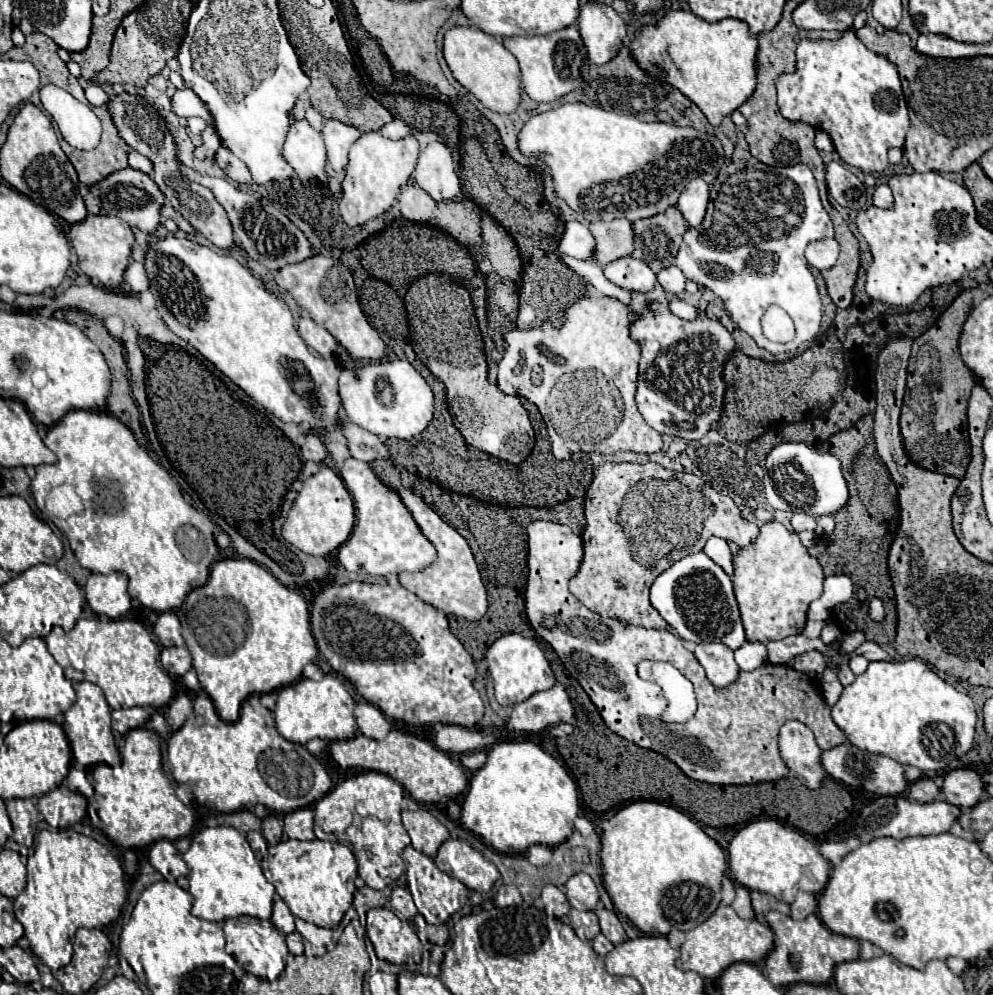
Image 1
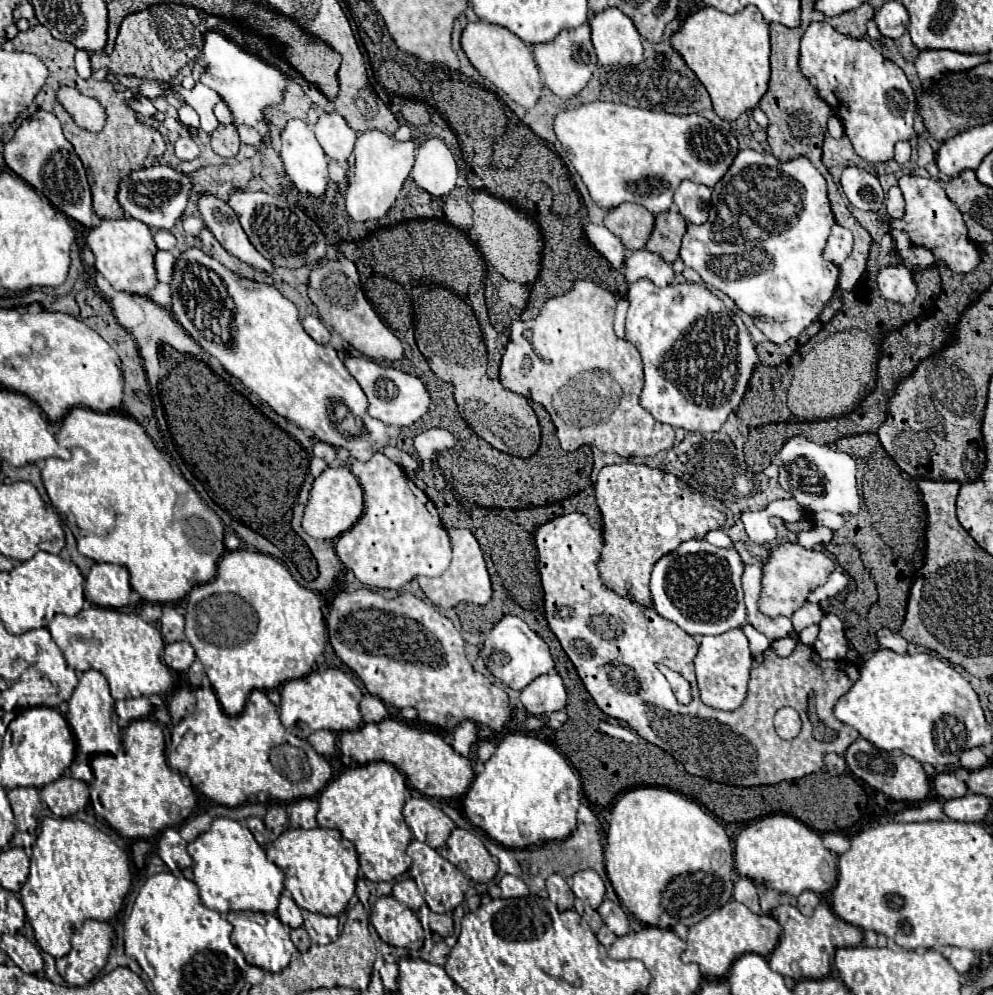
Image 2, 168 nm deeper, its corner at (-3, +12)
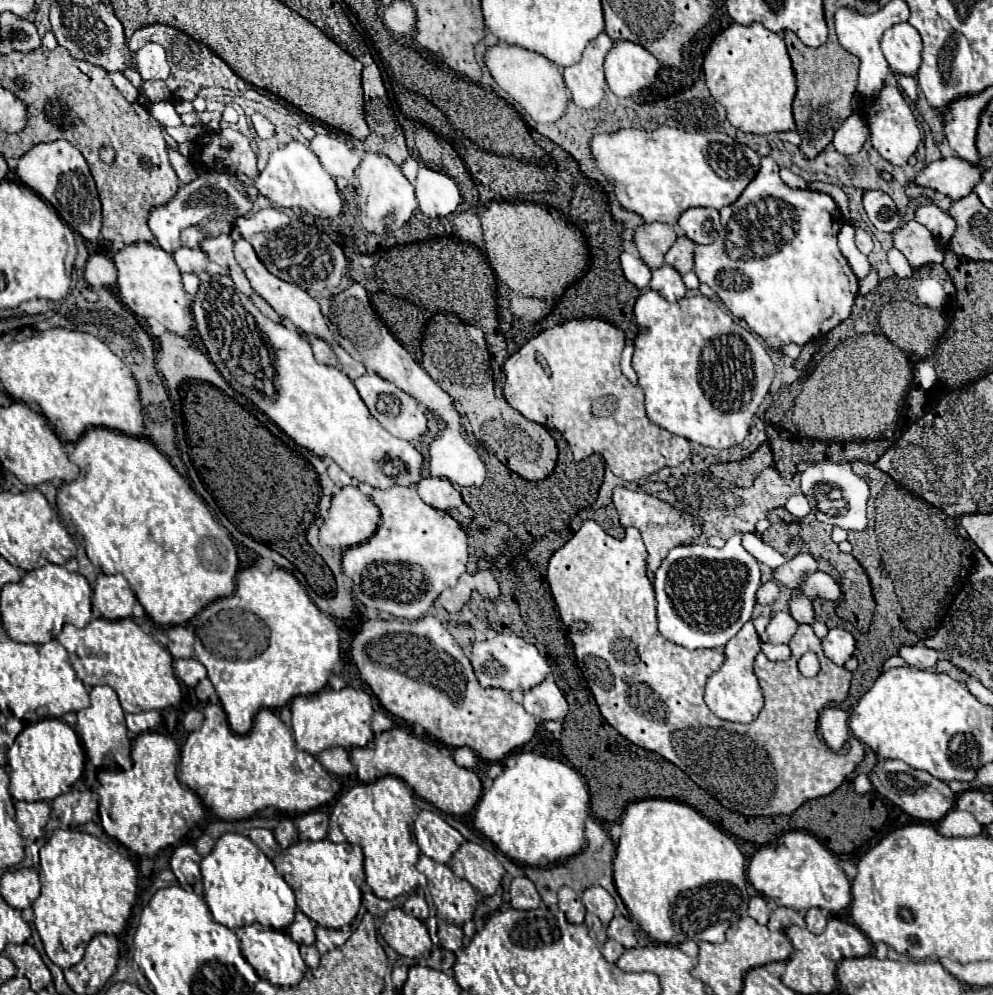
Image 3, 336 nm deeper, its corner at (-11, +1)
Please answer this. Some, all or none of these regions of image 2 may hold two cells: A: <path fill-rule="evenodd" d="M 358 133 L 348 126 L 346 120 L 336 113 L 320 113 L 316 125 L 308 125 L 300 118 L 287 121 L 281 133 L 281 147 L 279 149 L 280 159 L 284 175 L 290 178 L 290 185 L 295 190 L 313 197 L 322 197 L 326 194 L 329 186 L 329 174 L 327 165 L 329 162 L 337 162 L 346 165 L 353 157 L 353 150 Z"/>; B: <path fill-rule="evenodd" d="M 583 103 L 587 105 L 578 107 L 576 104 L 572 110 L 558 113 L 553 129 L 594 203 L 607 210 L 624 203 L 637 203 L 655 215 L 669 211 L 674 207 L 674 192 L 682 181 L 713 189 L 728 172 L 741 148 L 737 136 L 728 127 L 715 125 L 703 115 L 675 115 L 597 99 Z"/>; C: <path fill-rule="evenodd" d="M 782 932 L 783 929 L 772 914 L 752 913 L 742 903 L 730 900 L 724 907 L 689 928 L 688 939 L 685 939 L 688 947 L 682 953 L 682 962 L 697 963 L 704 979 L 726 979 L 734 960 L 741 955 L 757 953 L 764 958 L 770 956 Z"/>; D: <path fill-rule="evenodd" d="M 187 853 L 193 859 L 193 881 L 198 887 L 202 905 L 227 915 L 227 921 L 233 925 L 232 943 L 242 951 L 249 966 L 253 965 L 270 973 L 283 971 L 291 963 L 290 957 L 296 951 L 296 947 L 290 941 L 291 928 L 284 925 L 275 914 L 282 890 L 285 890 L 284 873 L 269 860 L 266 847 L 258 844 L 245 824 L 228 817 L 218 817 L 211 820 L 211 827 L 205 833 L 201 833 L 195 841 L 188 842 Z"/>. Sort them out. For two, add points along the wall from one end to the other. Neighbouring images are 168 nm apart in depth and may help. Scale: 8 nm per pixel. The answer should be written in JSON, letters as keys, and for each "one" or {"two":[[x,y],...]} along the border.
{"A":{"two":[[313,126],[312,130],[315,139],[331,161]]},"B":"one","C":"one","D":{"two":[[274,912],[230,910],[226,914]]}}

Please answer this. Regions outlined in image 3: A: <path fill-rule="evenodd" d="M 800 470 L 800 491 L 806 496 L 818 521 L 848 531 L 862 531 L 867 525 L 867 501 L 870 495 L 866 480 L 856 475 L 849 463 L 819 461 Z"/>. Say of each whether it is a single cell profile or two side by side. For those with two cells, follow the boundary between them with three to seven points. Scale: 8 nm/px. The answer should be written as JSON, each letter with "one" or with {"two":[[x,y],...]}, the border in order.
{"A":"one"}

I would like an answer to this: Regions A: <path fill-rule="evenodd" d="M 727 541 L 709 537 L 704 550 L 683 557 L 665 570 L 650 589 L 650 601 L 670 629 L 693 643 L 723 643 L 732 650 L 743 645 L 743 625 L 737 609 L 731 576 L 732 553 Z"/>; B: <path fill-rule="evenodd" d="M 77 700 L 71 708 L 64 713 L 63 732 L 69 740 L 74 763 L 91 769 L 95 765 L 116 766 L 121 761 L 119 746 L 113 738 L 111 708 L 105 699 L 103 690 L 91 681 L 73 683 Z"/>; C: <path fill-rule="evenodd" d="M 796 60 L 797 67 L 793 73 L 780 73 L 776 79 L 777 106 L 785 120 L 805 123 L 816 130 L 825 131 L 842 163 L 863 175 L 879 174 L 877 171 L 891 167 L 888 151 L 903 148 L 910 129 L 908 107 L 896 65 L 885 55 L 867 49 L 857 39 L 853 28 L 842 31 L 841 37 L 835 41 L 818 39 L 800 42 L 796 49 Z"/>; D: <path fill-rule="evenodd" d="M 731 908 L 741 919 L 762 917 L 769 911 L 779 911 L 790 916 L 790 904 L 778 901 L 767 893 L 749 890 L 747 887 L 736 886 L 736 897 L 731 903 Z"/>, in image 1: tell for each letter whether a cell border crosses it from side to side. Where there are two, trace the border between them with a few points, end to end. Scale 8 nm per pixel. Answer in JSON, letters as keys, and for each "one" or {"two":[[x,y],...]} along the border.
{"A":{"two":[[704,550],[716,562],[730,576]]},"B":"one","C":"one","D":{"two":[[750,890],[751,905],[753,912],[757,916]]}}

